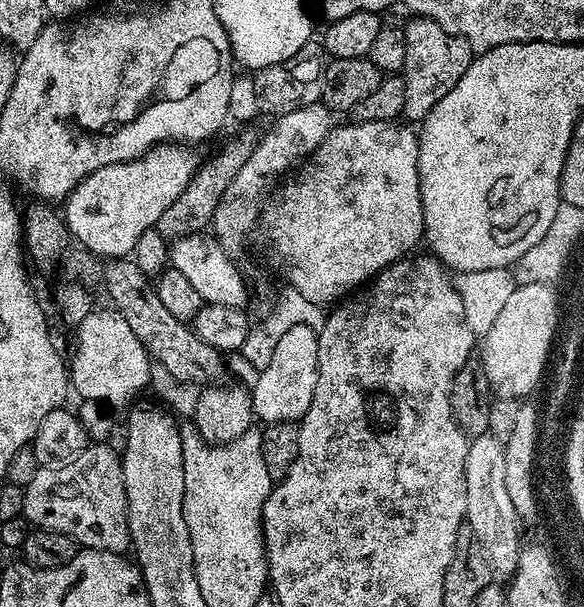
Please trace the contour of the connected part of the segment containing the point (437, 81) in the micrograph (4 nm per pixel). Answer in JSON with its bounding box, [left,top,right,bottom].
[401,18,475,123]

